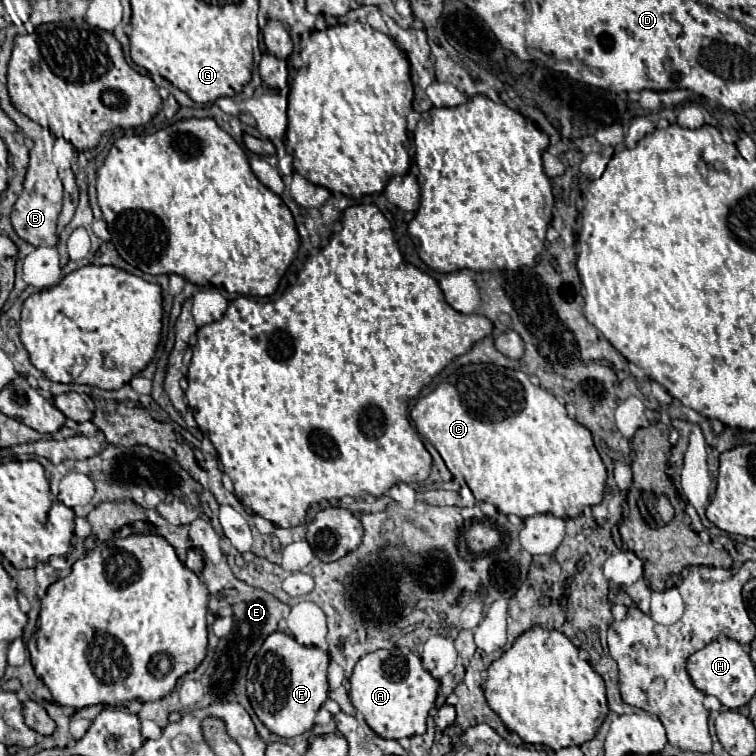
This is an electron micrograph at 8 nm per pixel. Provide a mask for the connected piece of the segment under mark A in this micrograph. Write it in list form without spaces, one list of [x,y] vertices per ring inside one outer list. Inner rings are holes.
[[[376,650],[358,660],[350,676],[350,700],[364,720],[382,738],[410,738],[426,732],[426,718],[438,694],[438,682],[424,670],[420,656],[394,650]]]

